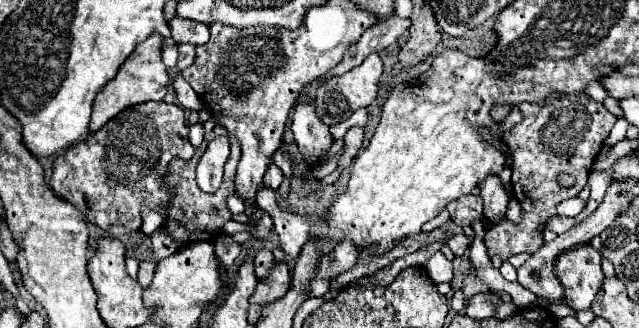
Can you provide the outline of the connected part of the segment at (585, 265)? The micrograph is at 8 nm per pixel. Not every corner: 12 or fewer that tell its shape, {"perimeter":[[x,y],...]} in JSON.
{"perimeter":[[590,243],[556,259],[564,301],[590,309],[604,281]]}

